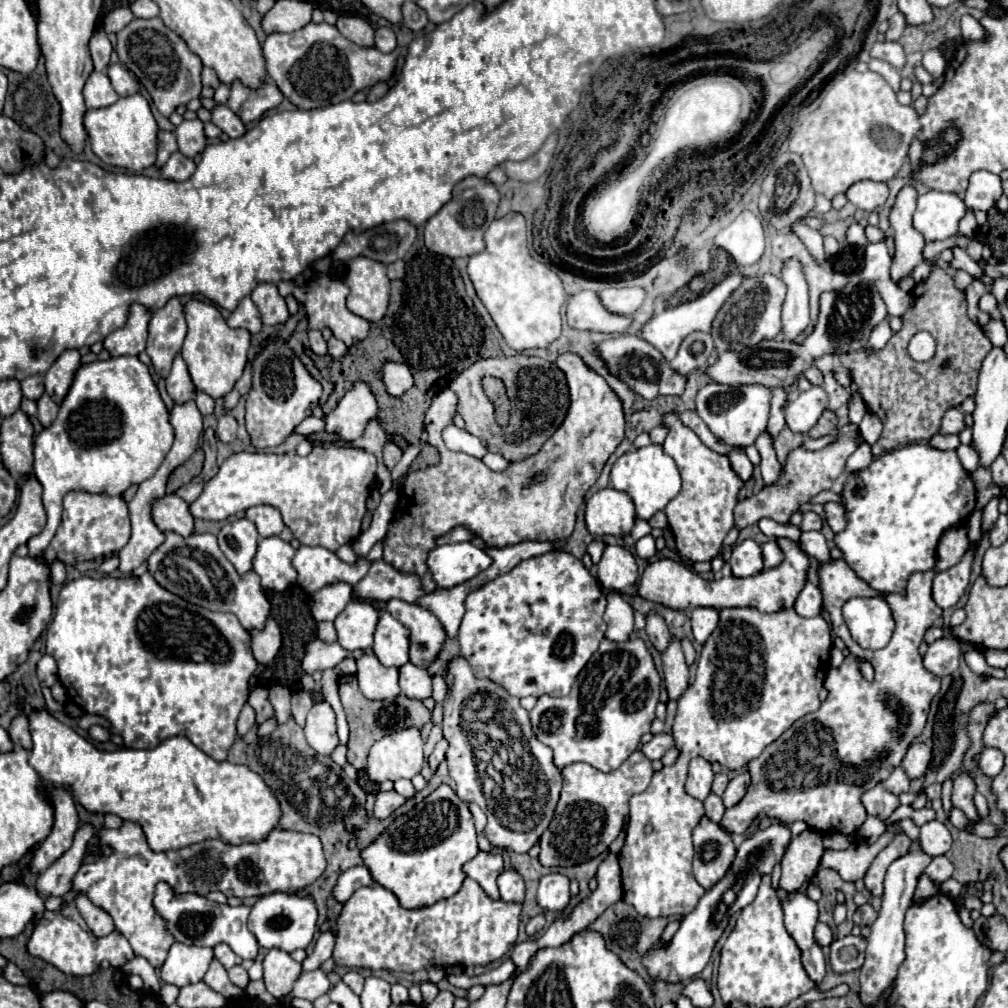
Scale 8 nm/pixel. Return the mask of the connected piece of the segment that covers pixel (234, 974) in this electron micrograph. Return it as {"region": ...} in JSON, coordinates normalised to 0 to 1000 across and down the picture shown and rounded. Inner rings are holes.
{"region":[[[232,958],[232,960],[228,960],[226,962],[226,968],[228,968],[228,972],[234,976],[234,978],[238,978],[238,980],[244,980],[244,976],[246,976],[246,964],[240,960],[240,958]]]}

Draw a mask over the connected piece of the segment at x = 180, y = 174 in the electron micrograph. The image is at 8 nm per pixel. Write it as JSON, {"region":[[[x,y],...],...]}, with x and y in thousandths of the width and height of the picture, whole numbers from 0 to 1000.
{"region":[[[173,151],[167,161],[161,165],[161,177],[167,179],[187,179],[192,171],[194,163],[190,157],[185,157],[181,151]]]}

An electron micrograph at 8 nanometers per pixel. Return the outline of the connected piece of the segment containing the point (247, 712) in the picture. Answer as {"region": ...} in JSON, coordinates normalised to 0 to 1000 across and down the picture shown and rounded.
{"region":[[[244,698],[236,710],[236,718],[234,718],[234,724],[236,724],[236,730],[242,732],[248,724],[252,722],[252,706],[250,706],[250,700]]]}

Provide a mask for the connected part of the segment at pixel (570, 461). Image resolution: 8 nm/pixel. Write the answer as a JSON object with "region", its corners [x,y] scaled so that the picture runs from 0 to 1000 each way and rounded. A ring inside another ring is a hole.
{"region":[[[562,349],[554,353],[552,357],[554,365],[562,371],[563,383],[565,383],[565,393],[567,401],[563,407],[563,413],[560,421],[546,433],[546,437],[536,444],[536,448],[524,456],[518,458],[508,458],[504,466],[500,468],[488,468],[478,456],[472,456],[470,452],[458,450],[444,446],[438,435],[440,425],[448,421],[448,415],[452,413],[452,403],[454,403],[454,393],[446,385],[437,387],[423,409],[423,429],[425,429],[425,438],[437,448],[437,458],[433,462],[425,462],[421,466],[405,468],[399,494],[395,498],[393,512],[387,520],[385,532],[383,532],[383,542],[381,542],[381,556],[389,560],[391,563],[399,567],[413,567],[421,579],[423,587],[431,587],[435,581],[429,575],[429,567],[425,563],[425,550],[429,542],[433,540],[433,534],[458,522],[466,526],[472,534],[476,534],[484,544],[502,544],[510,542],[522,536],[546,536],[550,538],[552,544],[558,542],[558,538],[567,530],[569,520],[571,520],[571,508],[579,498],[579,490],[591,480],[601,456],[605,450],[611,446],[611,442],[619,435],[619,407],[617,399],[611,393],[611,389],[603,383],[603,379],[589,369],[573,351]]]}

